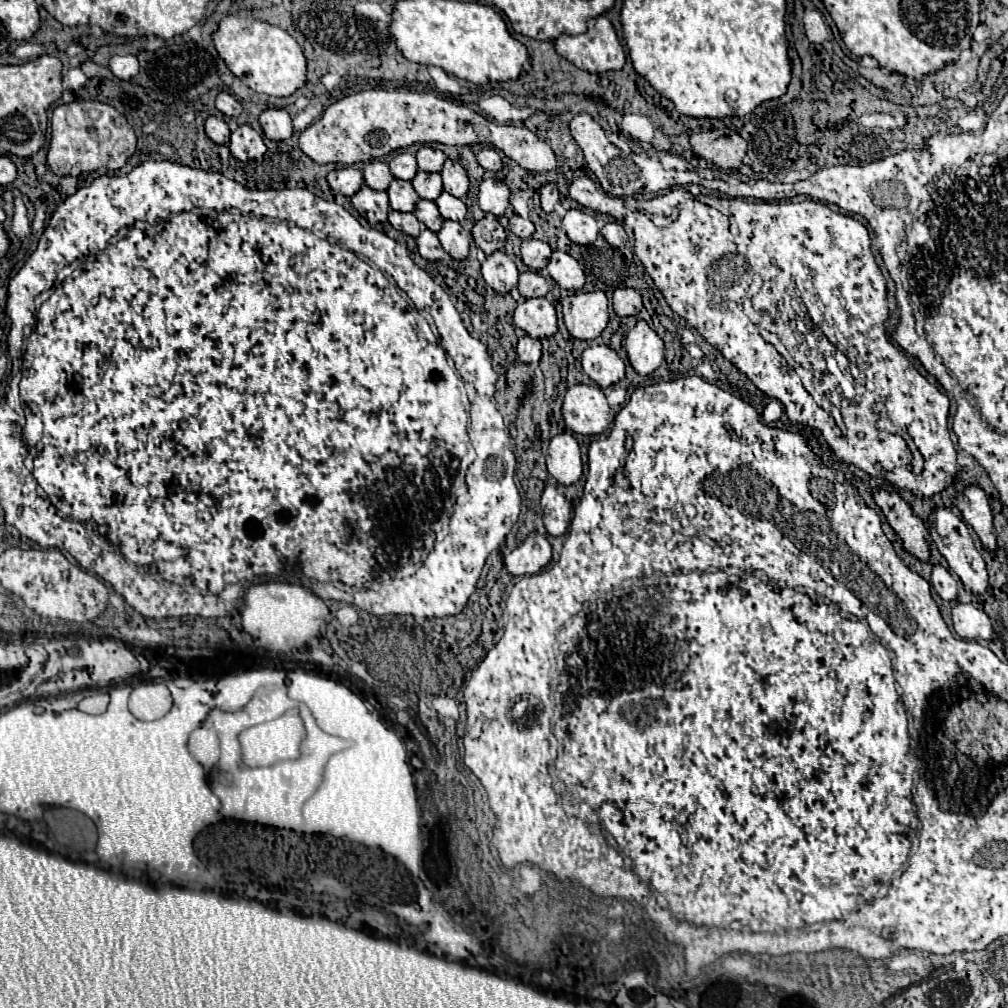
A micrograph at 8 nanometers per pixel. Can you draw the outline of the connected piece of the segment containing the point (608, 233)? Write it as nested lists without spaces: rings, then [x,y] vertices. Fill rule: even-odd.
[[[608,222],[608,224],[602,228],[602,234],[604,234],[604,238],[608,240],[608,244],[614,246],[614,248],[624,246],[624,242],[626,242],[626,232],[624,232],[624,228],[622,228],[618,222]]]

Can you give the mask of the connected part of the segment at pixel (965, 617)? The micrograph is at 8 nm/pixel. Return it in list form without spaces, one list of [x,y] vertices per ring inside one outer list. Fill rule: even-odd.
[[[958,602],[952,610],[954,630],[962,638],[974,638],[974,640],[994,640],[994,630],[990,624],[990,618],[984,614],[984,610],[976,608],[974,604],[962,604]]]

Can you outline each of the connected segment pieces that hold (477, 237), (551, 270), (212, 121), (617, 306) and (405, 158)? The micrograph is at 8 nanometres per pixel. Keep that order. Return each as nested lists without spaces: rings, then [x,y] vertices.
[[[490,214],[474,224],[472,238],[474,238],[474,244],[484,254],[492,254],[496,250],[504,250],[504,242],[506,242],[506,234],[504,234],[502,224],[498,222],[496,216],[490,216]]]
[[[554,250],[548,262],[548,274],[560,288],[566,290],[580,290],[584,286],[584,270],[580,264],[566,252]]]
[[[210,116],[206,120],[206,134],[216,144],[228,144],[230,142],[230,128],[228,128],[228,124],[222,118]]]
[[[616,288],[612,304],[618,316],[636,316],[642,310],[642,296],[634,288]]]
[[[398,152],[398,154],[390,160],[390,172],[392,172],[396,178],[412,180],[412,178],[416,176],[416,172],[418,172],[414,154],[410,154],[410,152]]]

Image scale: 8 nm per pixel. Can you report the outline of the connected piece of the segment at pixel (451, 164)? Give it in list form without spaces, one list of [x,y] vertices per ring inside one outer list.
[[[446,160],[444,168],[442,168],[442,180],[444,180],[444,190],[450,192],[452,196],[466,196],[468,192],[468,176],[466,170],[454,162],[454,160]]]

